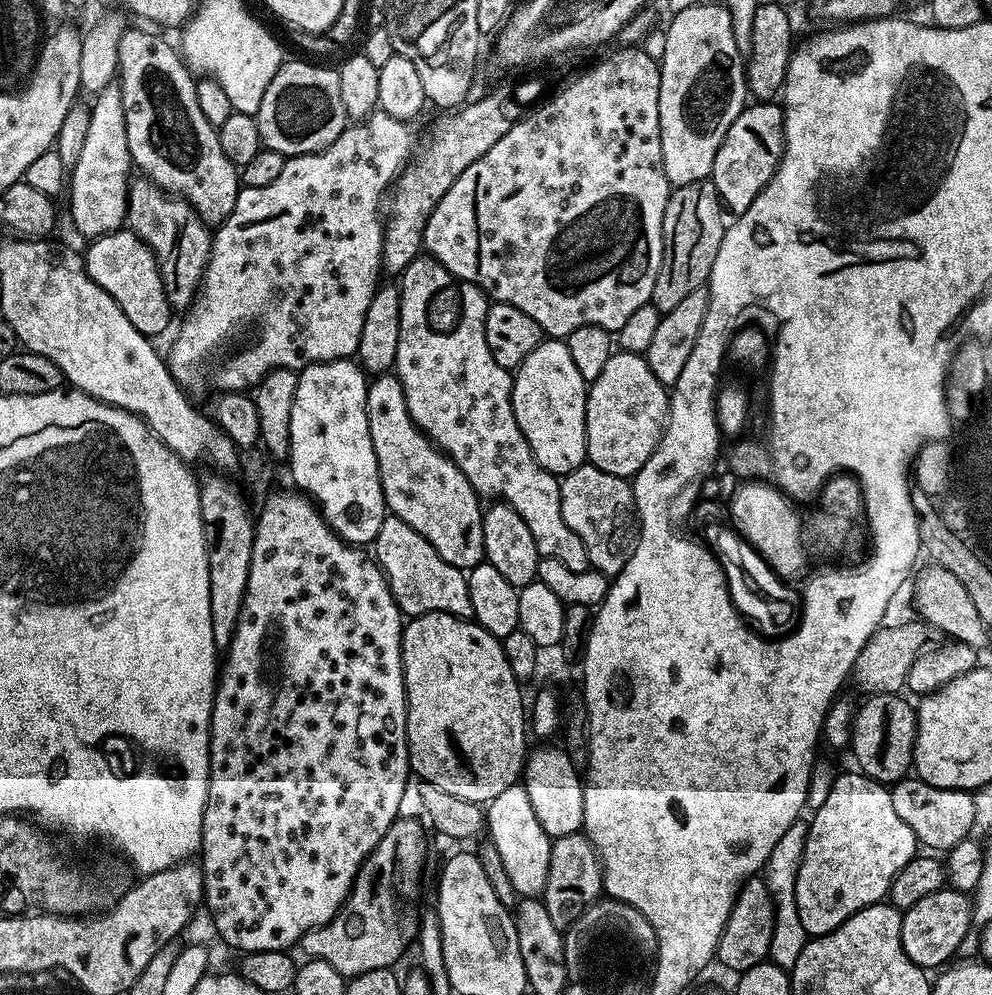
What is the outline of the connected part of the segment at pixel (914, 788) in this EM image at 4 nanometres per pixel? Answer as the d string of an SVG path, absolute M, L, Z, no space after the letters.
M905 778L896 781L890 788L894 811L898 818L910 826L912 833L916 835L917 841L924 844L925 849L944 848L951 850L958 846L958 842L969 839L972 823L976 820L976 804L972 801L973 793L958 788L939 788L930 786L925 780L919 778Z

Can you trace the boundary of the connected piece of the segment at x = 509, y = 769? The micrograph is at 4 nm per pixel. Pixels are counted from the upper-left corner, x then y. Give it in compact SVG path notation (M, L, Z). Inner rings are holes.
M427 612L421 616L411 617L411 619L403 625L402 635L400 637L400 653L402 654L402 662L404 663L404 689L408 695L408 762L411 771L415 773L415 775L417 772L417 774L421 776L419 779L425 784L433 784L442 790L446 790L446 794L454 794L454 798L466 798L470 802L474 802L481 806L487 805L489 800L498 798L498 794L502 794L502 790L506 790L510 786L517 784L524 771L526 753L529 751L528 744L524 741L524 732L526 736L526 696L524 700L523 694L520 693L520 688L522 688L521 681L516 679L514 670L510 670L510 662L506 662L503 643L501 643L497 637L491 636L481 624L475 623L471 619L451 616L449 612Z

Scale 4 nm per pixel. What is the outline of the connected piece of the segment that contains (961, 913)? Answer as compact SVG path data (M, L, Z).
M945 886L940 891L922 898L903 913L900 935L902 946L919 968L939 969L955 957L959 942L966 937L968 929L973 927L973 924L973 901L965 893Z

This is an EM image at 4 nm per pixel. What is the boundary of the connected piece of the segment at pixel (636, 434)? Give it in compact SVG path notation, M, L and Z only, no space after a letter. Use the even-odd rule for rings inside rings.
M613 351L606 362L602 374L591 381L586 402L586 442L588 443L587 463L598 470L606 470L606 474L635 477L646 461L660 445L664 434L664 426L668 419L669 389L658 378L654 378L654 370L650 370L647 360L638 352Z

